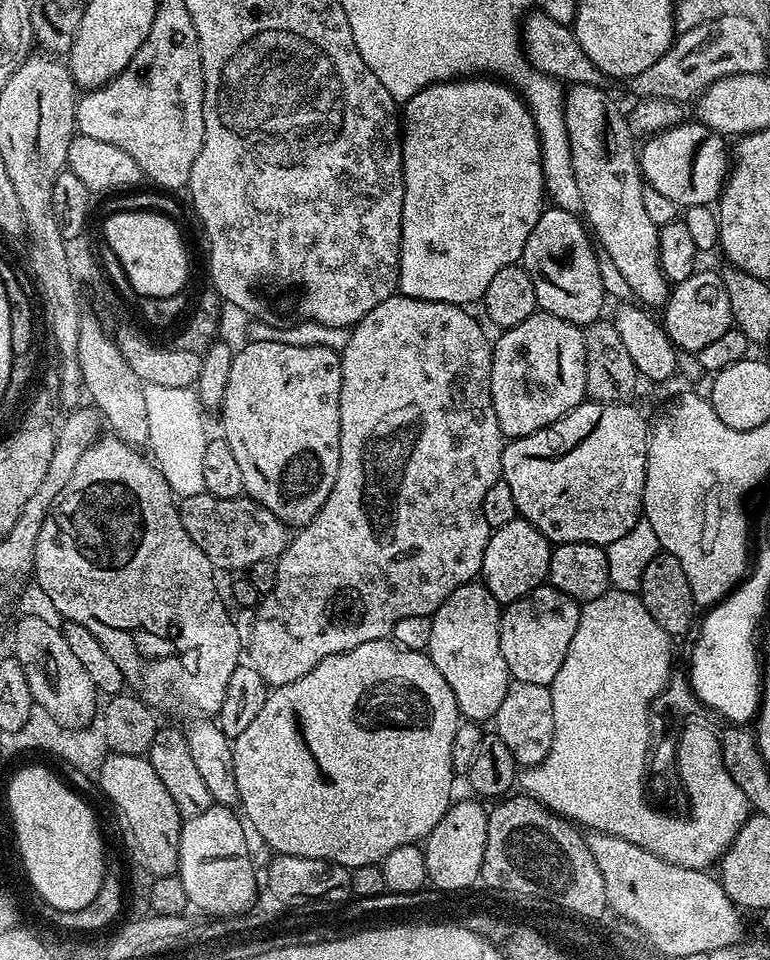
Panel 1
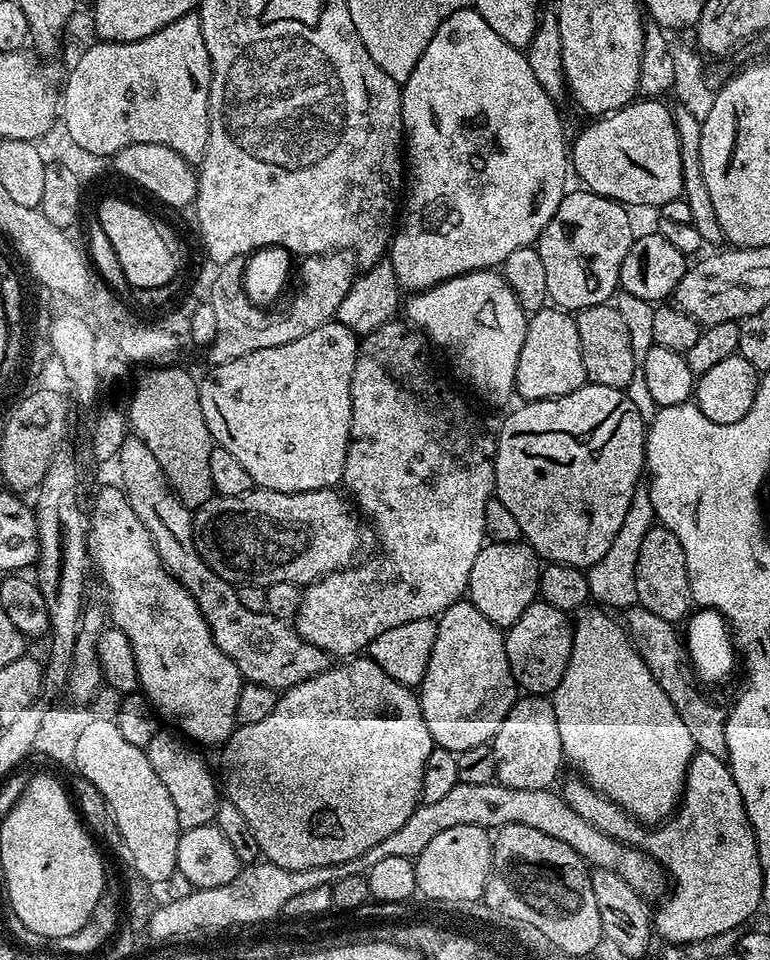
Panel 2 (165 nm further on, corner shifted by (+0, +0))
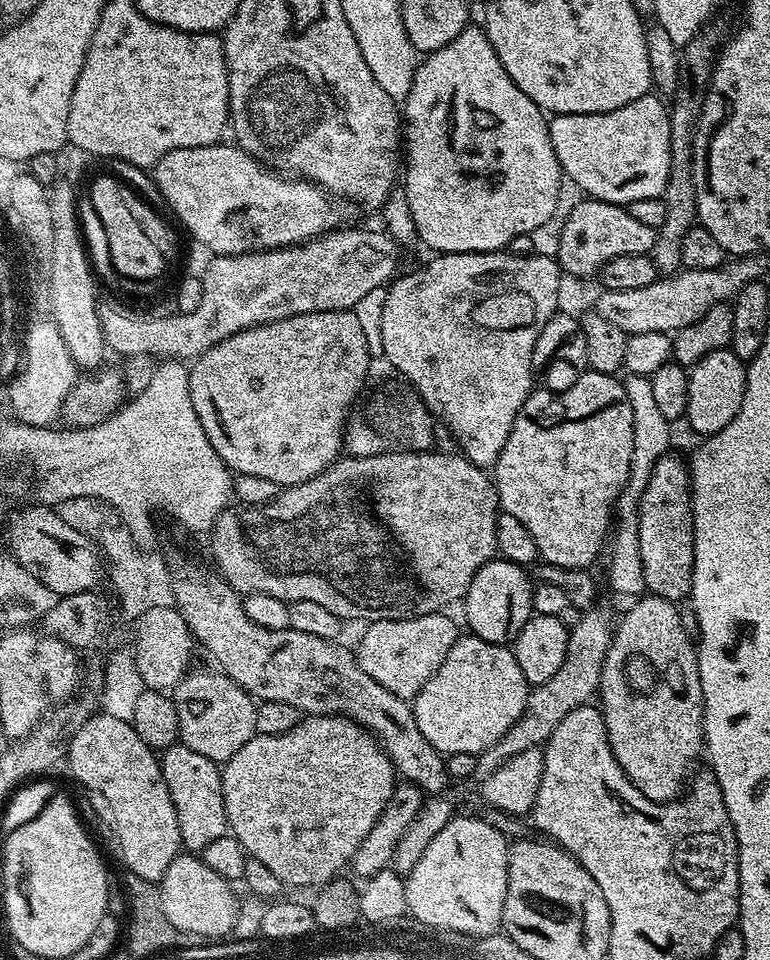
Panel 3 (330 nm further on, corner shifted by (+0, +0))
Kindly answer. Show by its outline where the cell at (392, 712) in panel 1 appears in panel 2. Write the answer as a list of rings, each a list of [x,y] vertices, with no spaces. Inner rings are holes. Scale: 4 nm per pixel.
[[[348,658],[343,662],[333,663],[325,672],[314,678],[298,682],[293,688],[283,689],[276,697],[274,710],[270,710],[270,714],[266,714],[262,722],[240,724],[222,748],[222,784],[226,789],[227,799],[231,800],[234,806],[238,806],[238,810],[242,810],[243,816],[246,817],[246,822],[250,822],[250,830],[254,830],[254,838],[258,838],[261,857],[269,864],[282,866],[287,872],[301,872],[318,866],[350,862],[358,858],[358,854],[366,854],[370,846],[378,846],[378,842],[385,841],[390,834],[401,829],[421,803],[422,774],[426,770],[426,762],[433,747],[432,735],[426,728],[426,718],[422,716],[419,695],[409,685],[394,682],[394,678],[390,678],[390,674],[386,674],[386,670],[382,670],[382,666],[378,666],[373,660]]]

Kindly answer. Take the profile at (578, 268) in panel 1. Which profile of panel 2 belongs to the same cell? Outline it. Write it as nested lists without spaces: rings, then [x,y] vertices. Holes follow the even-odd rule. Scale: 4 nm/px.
[[[587,190],[569,191],[554,218],[546,222],[535,245],[546,270],[548,299],[555,307],[575,314],[581,308],[609,303],[620,288],[622,258],[634,239],[629,209],[608,196]]]

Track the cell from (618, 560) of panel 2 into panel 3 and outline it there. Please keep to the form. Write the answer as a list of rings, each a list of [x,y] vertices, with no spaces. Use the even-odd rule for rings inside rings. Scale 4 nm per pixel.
[[[630,374],[623,379],[627,400],[633,415],[634,443],[630,456],[630,474],[627,475],[626,486],[623,487],[617,500],[618,519],[612,536],[612,552],[608,564],[608,580],[614,591],[620,594],[638,596],[645,591],[645,575],[642,574],[641,547],[638,539],[638,507],[646,485],[654,472],[658,459],[669,453],[671,421],[663,417],[663,413],[655,403],[652,381],[649,377]]]

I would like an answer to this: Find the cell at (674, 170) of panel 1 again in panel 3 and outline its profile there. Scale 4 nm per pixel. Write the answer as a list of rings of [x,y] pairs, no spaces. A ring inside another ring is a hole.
[[[649,94],[638,98],[634,102],[626,102],[626,106],[618,106],[618,110],[610,110],[602,114],[562,114],[561,116],[553,115],[548,120],[548,133],[550,134],[550,146],[554,146],[554,154],[560,163],[560,171],[565,177],[568,176],[584,191],[585,197],[611,204],[627,206],[638,202],[638,198],[661,198],[666,190],[666,178],[670,174],[670,118],[668,117],[670,108],[667,103],[664,104],[659,100],[661,97],[656,94]]]

